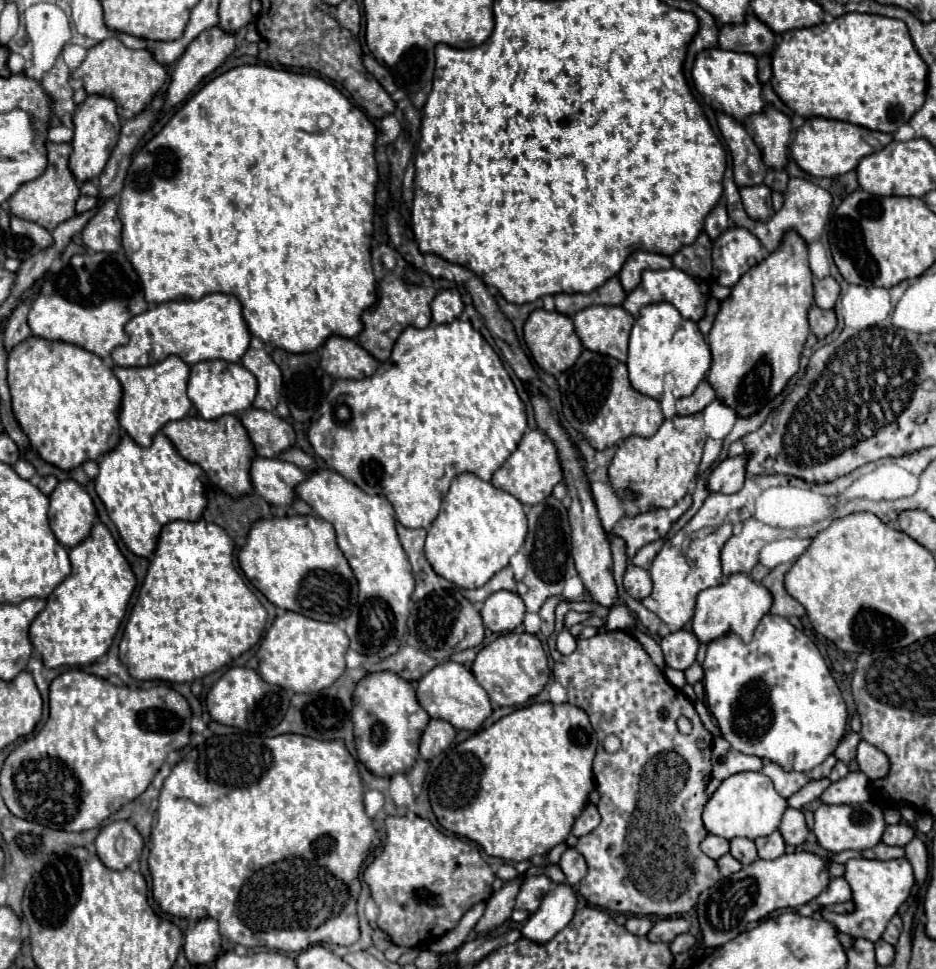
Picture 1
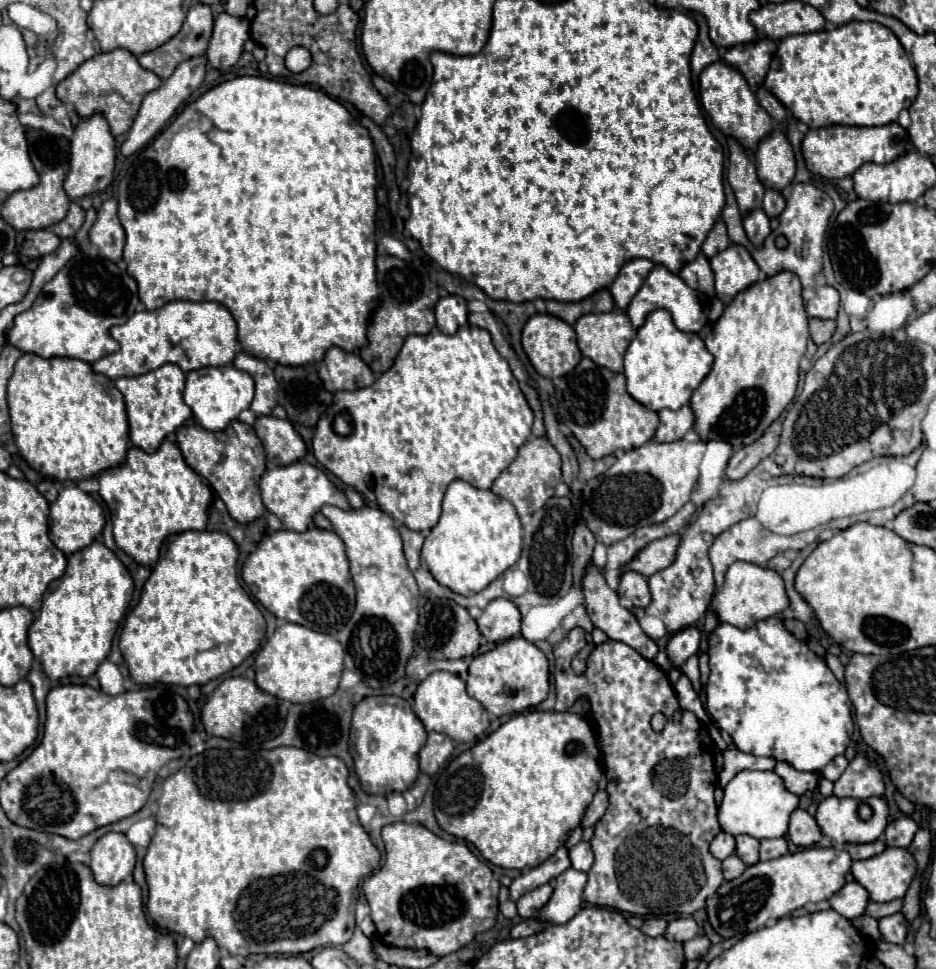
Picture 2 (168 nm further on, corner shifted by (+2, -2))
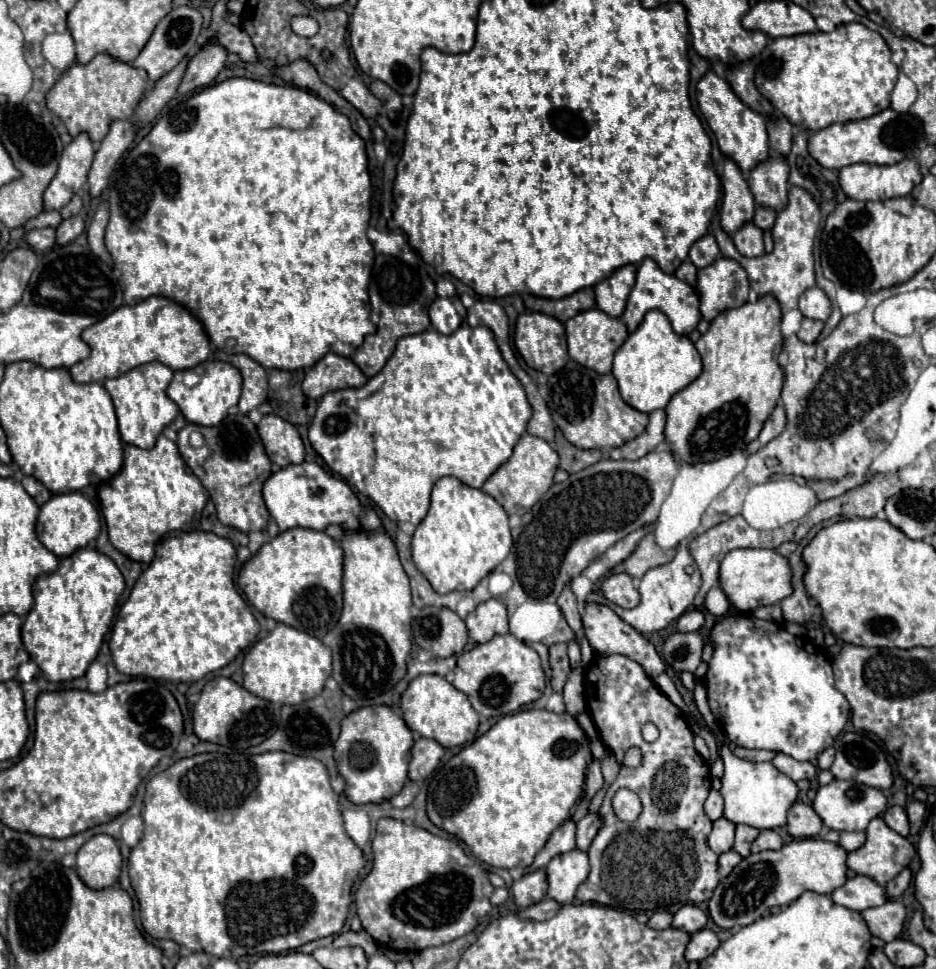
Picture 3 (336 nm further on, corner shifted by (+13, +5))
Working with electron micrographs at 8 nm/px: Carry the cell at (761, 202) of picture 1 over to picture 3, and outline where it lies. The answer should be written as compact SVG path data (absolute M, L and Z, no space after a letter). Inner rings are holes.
M745 222L737 232L733 232L733 242L735 242L737 250L743 256L749 256L749 258L761 256L765 252L765 248L763 248L763 232L753 222Z

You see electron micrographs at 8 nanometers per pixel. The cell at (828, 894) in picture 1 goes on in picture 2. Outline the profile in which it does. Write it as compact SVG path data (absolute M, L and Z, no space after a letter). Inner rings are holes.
M846 883L828 903L846 919L856 919L864 915L866 905L870 903L870 895L860 883Z

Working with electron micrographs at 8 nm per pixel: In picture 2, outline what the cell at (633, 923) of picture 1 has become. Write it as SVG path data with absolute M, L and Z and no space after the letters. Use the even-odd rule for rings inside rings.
M646 919L642 925L642 933L650 935L650 937L658 937L658 935L664 935L666 927L668 927L668 921L664 921L664 919Z

